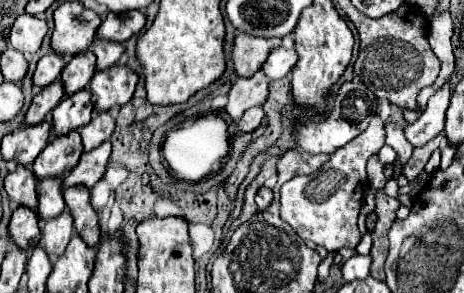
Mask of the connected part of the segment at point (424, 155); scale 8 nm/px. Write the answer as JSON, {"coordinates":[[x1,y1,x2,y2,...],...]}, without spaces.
{"coordinates":[[439,134,437,138,433,138,433,140,427,142,425,146,413,150,413,156,411,156,409,162,403,166,403,176,405,176,409,182,413,182,413,180,417,178,417,174,425,168,425,164,427,164,427,160,429,160,429,156,433,154,433,150,441,148,441,138,443,138,443,134]]}

